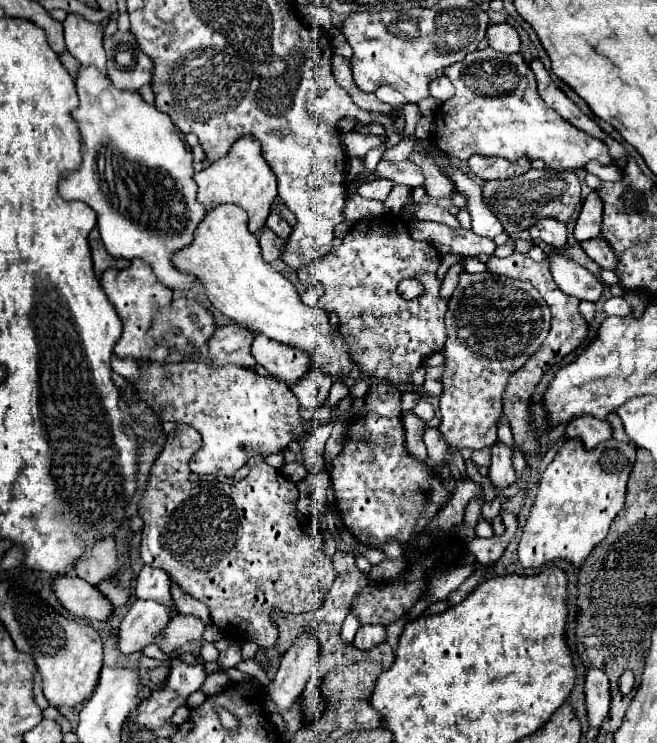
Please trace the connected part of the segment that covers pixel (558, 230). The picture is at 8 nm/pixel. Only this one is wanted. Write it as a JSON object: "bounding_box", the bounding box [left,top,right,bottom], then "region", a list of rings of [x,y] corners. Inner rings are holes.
{"bounding_box":[537,217,567,253],"region":[[[545,217],[545,219],[537,221],[537,227],[541,229],[541,241],[545,241],[549,247],[553,247],[559,253],[565,253],[565,249],[567,249],[567,229],[565,229],[565,225]]]}

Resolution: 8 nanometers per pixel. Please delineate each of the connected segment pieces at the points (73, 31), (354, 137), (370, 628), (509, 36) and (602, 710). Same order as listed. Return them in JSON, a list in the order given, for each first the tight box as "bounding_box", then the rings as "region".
[{"bounding_box":[63,13,107,73],"region":[[[67,13],[63,27],[65,27],[67,51],[81,65],[97,65],[97,69],[103,69],[103,73],[107,73],[107,69],[105,69],[105,49],[103,49],[103,31],[105,29],[99,23],[91,23],[91,21],[87,21],[87,19],[83,19],[81,15],[75,15],[75,13]]]},{"bounding_box":[341,131,383,157],"region":[[[351,131],[351,133],[341,135],[341,145],[343,145],[343,149],[347,151],[349,157],[353,157],[353,155],[365,157],[365,153],[367,153],[369,149],[377,147],[381,141],[383,141],[383,137],[363,135],[363,133],[359,133],[359,131]]]},{"bounding_box":[353,625,385,651],"region":[[[363,625],[357,631],[353,645],[361,651],[369,651],[369,649],[377,647],[383,641],[385,641],[385,627],[381,627],[381,625]]]},{"bounding_box":[487,23,519,53],"region":[[[509,23],[489,25],[487,39],[491,49],[499,53],[517,53],[519,51],[519,33]]]},{"bounding_box":[585,669,609,727],"region":[[[589,669],[585,679],[585,701],[589,711],[589,725],[601,727],[603,719],[609,715],[609,679],[603,669]]]}]

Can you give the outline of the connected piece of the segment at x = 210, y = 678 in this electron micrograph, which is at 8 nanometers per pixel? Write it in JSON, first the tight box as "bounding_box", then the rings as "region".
{"bounding_box":[201,671,229,695],"region":[[[213,671],[213,673],[207,675],[201,689],[203,689],[205,695],[213,695],[213,693],[223,691],[227,685],[229,685],[229,677],[225,675],[225,671]]]}

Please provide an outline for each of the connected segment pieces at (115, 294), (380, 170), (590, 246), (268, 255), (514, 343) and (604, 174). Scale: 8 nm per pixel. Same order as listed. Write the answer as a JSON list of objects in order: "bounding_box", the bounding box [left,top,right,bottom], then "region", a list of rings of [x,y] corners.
[{"bounding_box":[101,259,171,363],"region":[[[133,259],[131,265],[123,271],[107,269],[101,277],[101,285],[103,285],[109,301],[115,305],[119,319],[123,321],[123,333],[115,345],[115,355],[119,355],[119,357],[141,357],[141,359],[151,359],[151,361],[163,363],[165,357],[169,355],[169,351],[165,347],[157,347],[157,349],[149,347],[145,341],[145,333],[151,325],[153,311],[171,303],[171,289],[165,287],[163,283],[159,283],[159,279],[151,271],[151,267],[141,259]]]},{"bounding_box":[377,161,423,187],"region":[[[379,161],[377,163],[377,175],[381,179],[391,179],[399,185],[407,185],[407,187],[417,187],[423,185],[423,173],[421,169],[411,163],[411,161],[401,161],[401,163],[393,163],[393,161]]]},{"bounding_box":[581,237,617,269],"region":[[[597,237],[597,239],[587,239],[581,243],[581,247],[585,249],[585,253],[603,269],[615,269],[617,267],[617,257],[611,249],[611,245],[605,243],[605,239]]]},{"bounding_box":[257,227,285,263],"region":[[[263,227],[257,239],[259,239],[259,243],[261,243],[261,253],[263,253],[263,259],[265,259],[267,263],[271,263],[271,261],[275,261],[275,259],[279,259],[279,257],[283,255],[283,251],[285,251],[285,241],[279,239],[271,229]]]},{"bounding_box":[439,271,551,451],"region":[[[489,271],[483,273],[461,273],[455,293],[449,301],[449,309],[445,313],[447,325],[447,341],[443,345],[445,355],[445,373],[443,373],[443,393],[439,397],[439,411],[441,411],[441,425],[439,431],[449,441],[453,449],[469,447],[473,451],[481,451],[483,447],[493,445],[497,441],[497,419],[503,413],[501,395],[507,385],[511,373],[521,369],[525,361],[539,349],[543,339],[549,333],[551,311],[543,297],[533,289],[533,285],[493,275]]]},{"bounding_box":[587,161,623,181],"region":[[[591,161],[591,165],[587,167],[587,173],[597,175],[601,181],[621,181],[623,179],[623,169],[617,165],[601,165],[597,161]]]}]

